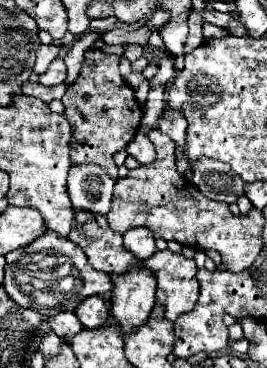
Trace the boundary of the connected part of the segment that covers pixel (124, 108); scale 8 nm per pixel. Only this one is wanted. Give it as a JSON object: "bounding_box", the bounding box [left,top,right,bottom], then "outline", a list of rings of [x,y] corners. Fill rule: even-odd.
{"bounding_box":[61,49,143,179],"outline":[[[89,49],[85,53],[85,61],[75,83],[67,85],[65,95],[61,97],[65,105],[65,119],[71,125],[71,163],[95,163],[101,165],[107,175],[117,179],[117,165],[113,155],[127,147],[127,143],[135,137],[141,125],[143,109],[135,97],[133,87],[129,87],[119,72],[119,57],[103,55],[99,49]]]}

